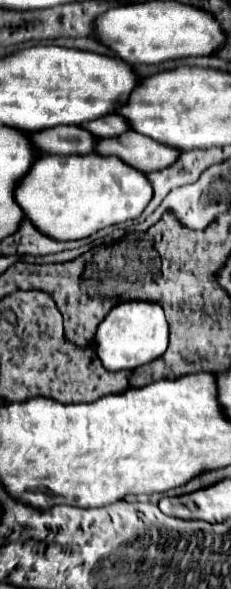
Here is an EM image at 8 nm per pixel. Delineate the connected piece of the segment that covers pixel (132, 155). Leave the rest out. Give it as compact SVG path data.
M125 132L113 138L99 138L95 150L103 156L119 156L127 164L143 172L163 170L173 164L181 154L179 148L167 148L165 144L159 144L149 136L137 132Z

